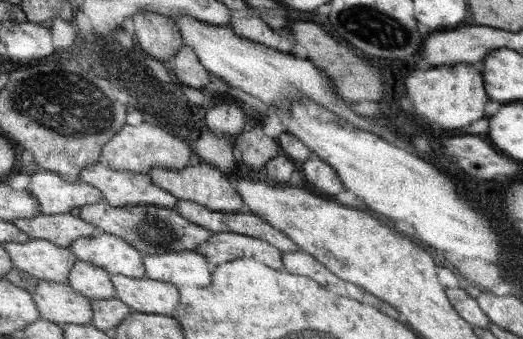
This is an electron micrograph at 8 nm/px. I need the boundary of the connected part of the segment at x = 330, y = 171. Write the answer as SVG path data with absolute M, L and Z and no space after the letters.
M313 153L309 159L303 161L301 171L309 185L325 195L337 195L344 191L341 178L330 165L327 165L317 154Z

